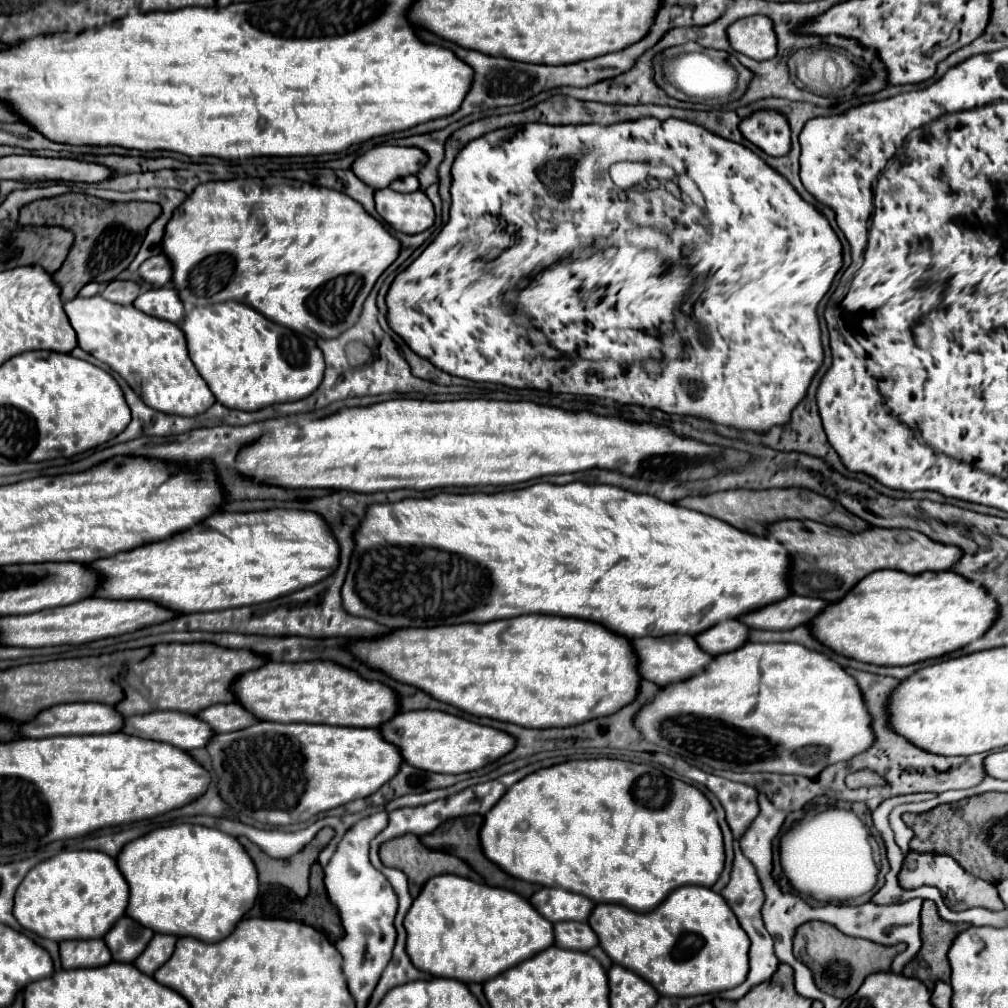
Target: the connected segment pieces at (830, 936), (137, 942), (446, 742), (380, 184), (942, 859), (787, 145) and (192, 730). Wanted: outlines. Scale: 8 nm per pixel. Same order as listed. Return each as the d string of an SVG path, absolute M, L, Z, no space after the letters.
M823 921L803 923L801 927L797 927L793 937L793 955L811 969L815 985L821 991L839 999L851 997L861 987L867 975L877 971L889 971L893 957L905 949L907 949L905 943L885 947L867 939L843 935L837 927L831 927L829 923Z
M121 917L111 931L105 935L105 943L115 961L133 963L141 951L149 945L153 931L143 927L141 923L133 921L131 917Z
M433 709L397 713L393 721L383 723L381 733L385 733L385 739L391 739L391 743L401 747L405 763L433 773L477 771L515 749L515 737L499 729L479 725L463 717L449 715L445 711L433 711Z
M373 147L353 163L353 173L375 189L387 187L393 179L417 175L429 161L427 153L417 147Z
M909 851L907 857L905 857L905 863L903 863L903 869L899 873L899 883L901 883L901 887L907 887L907 889L915 889L915 887L921 887L921 885L939 887L941 893L943 893L945 905L949 909L955 909L955 911L963 911L963 909L969 909L969 907L985 907L985 909L991 909L991 911L1005 909L1005 905L1003 905L1003 901L1001 901L1001 897L999 897L999 893L997 893L993 883L977 879L975 875L967 873L949 855Z
M757 111L743 119L741 133L771 157L783 157L791 149L789 123L777 111Z
M153 711L147 715L125 717L123 733L171 743L183 751L205 747L217 735L197 715L181 711Z

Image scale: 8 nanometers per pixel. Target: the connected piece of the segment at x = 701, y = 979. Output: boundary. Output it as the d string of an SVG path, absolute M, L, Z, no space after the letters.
M679 887L677 891L673 891L673 895L669 895L669 899L665 899L665 903L661 903L661 907L649 913L635 913L623 905L601 903L595 905L593 915L589 917L589 925L597 933L601 947L613 959L613 963L641 975L657 989L659 995L685 993L685 997L691 997L705 993L721 993L725 989L741 985L749 973L751 941L727 901L709 887Z

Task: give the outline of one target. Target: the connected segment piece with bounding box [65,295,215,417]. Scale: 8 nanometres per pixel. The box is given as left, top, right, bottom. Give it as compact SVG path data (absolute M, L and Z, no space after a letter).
M101 295L89 299L75 297L65 303L65 313L75 327L79 347L107 363L137 391L137 395L141 395L141 399L145 399L145 403L157 407L157 411L195 417L215 403L211 389L189 359L185 335L179 325L149 317L133 305L111 303Z

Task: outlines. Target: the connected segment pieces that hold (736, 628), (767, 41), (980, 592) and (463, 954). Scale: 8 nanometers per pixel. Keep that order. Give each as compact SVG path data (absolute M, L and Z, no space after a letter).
M733 619L729 623L721 623L721 627L713 627L713 631L705 631L705 635L697 639L697 643L701 643L703 651L709 651L713 655L723 655L749 643L749 635L751 627Z
M753 15L739 19L727 31L729 43L735 51L751 57L751 59L771 59L763 55L777 53L777 35L773 29L773 21L765 15Z
M885 569L867 575L861 585L857 583L857 587L845 595L845 599L833 603L833 607L829 607L829 611L825 611L825 615L811 625L811 631L827 647L857 661L875 665L913 665L963 649L973 639L985 635L985 631L989 631L997 619L999 605L993 595L981 587L981 583L973 583L961 575L955 575L953 571L925 571L921 575L909 575L903 571Z
M459 875L433 877L413 901L405 923L407 953L413 965L463 983L485 983L555 943L553 923L543 919L525 897Z

